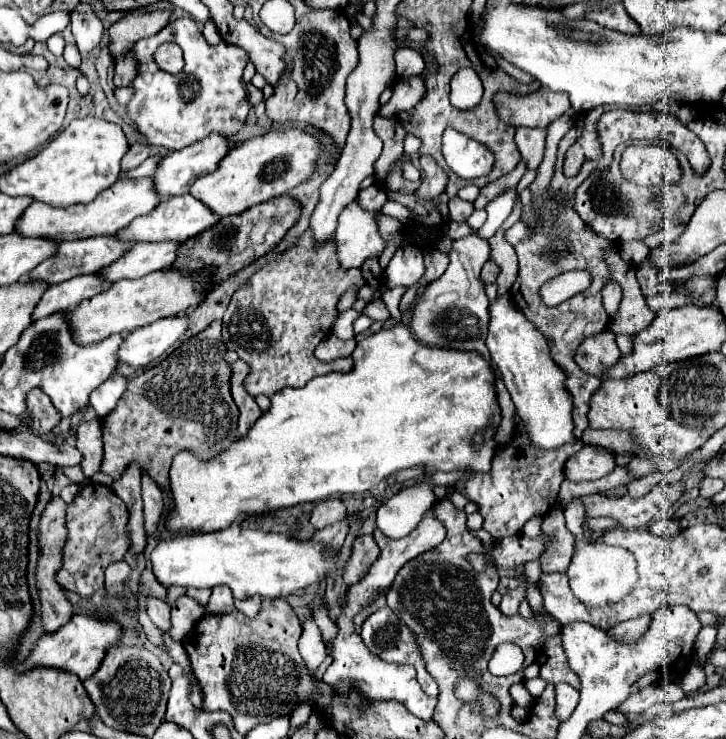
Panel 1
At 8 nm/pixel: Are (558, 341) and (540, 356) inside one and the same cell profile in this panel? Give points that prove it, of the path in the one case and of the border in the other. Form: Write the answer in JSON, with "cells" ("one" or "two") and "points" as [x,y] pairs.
{"cells":"two","points":[[525,318],[528,318],[529,322],[535,328],[538,328],[548,340],[553,360],[565,371],[565,384],[567,386]]}

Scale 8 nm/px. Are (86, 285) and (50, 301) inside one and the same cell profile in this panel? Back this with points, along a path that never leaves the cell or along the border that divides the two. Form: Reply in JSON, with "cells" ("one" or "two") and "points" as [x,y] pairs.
{"cells":"one","points":[[68,298]]}

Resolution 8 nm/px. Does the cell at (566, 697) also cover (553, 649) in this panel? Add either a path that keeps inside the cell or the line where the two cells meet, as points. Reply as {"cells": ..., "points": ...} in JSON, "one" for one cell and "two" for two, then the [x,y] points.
{"cells":"two","points":[[555,685],[560,683],[570,684],[571,686],[573,686],[573,688],[576,688],[578,691],[580,691]]}

